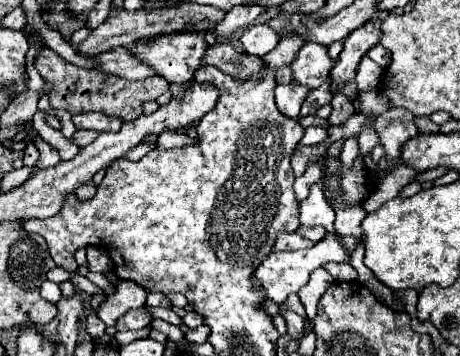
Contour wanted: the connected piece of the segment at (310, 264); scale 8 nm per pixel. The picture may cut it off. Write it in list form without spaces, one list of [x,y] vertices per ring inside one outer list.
[[[328,232],[320,242],[316,242],[308,250],[270,252],[254,272],[254,280],[256,280],[254,290],[264,290],[266,300],[272,300],[280,306],[290,294],[296,294],[308,282],[314,268],[320,268],[326,262],[350,262],[350,252],[344,248],[344,244],[336,232]]]

